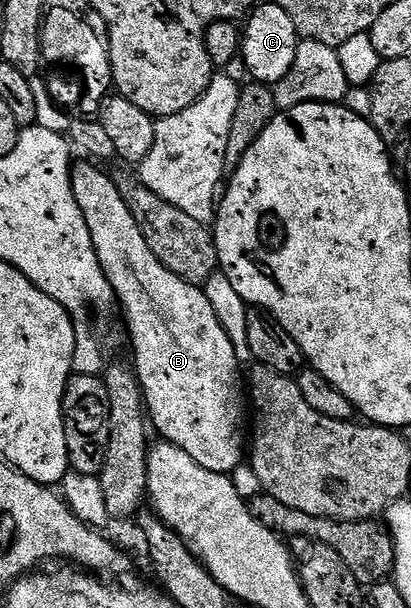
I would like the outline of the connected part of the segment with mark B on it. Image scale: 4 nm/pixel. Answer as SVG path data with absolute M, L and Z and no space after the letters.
M86 162L72 164L73 196L75 201L79 201L79 209L83 209L83 221L87 221L87 229L91 233L91 241L95 245L95 253L99 257L99 265L111 285L116 302L119 307L121 303L121 311L125 314L125 323L129 326L129 339L133 342L131 363L137 372L137 380L141 382L141 391L145 395L145 406L148 418L151 420L152 430L156 434L158 431L161 434L158 436L164 442L175 444L179 449L183 449L183 453L187 453L187 457L199 461L199 465L203 465L203 469L211 469L220 475L229 475L240 465L241 458L244 455L246 458L247 455L247 387L243 382L243 371L241 375L242 360L237 358L235 345L231 341L231 337L227 337L227 329L223 329L223 325L204 290L198 284L183 281L183 277L171 273L171 269L167 269L167 265L163 265L163 261L159 261L159 257L155 257L155 253L151 253L151 245L147 245L147 237L139 229L139 221L135 221L127 201L123 201L123 193L119 193L112 174L108 170L105 172L101 168L104 166L98 165L96 162Z

